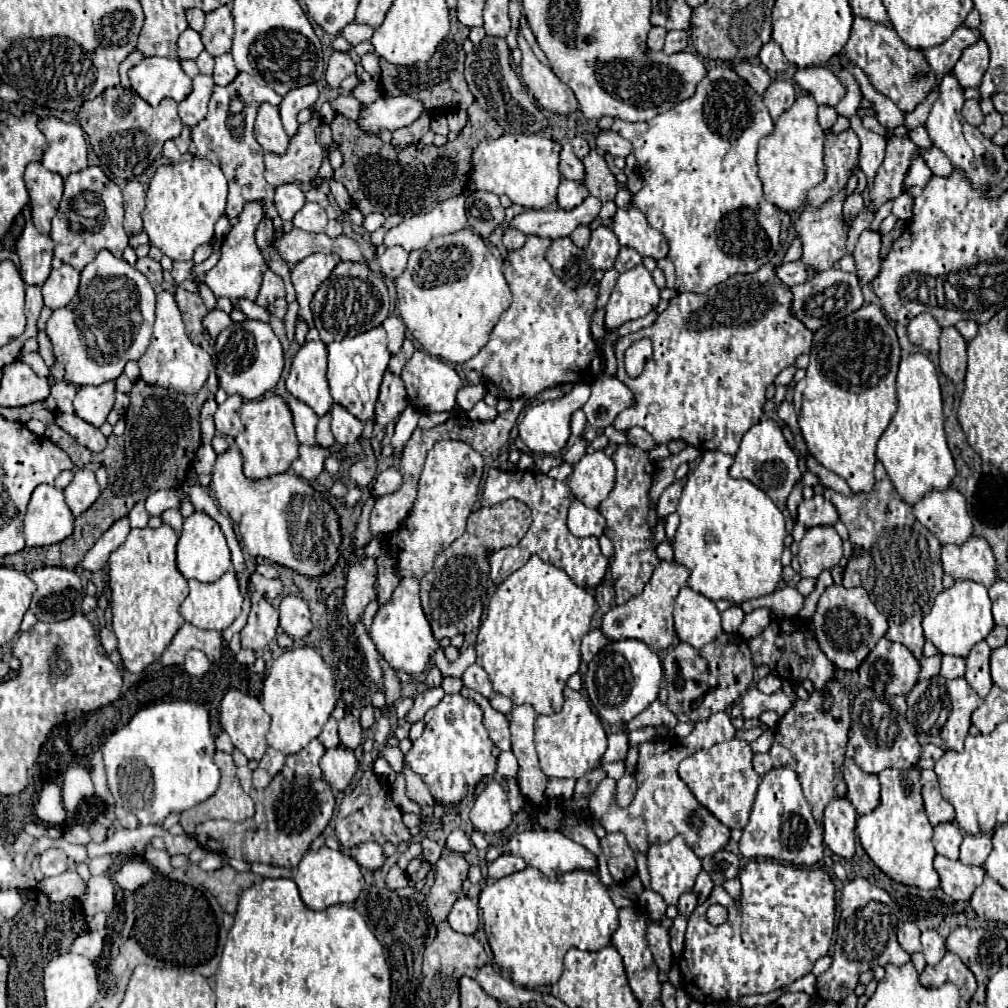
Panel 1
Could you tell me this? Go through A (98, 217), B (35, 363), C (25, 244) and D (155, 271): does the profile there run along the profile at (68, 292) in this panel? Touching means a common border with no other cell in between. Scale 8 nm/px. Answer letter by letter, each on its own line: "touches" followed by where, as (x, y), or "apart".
A: touches (72, 266)
B: apart
C: touches (47, 278)
D: apart

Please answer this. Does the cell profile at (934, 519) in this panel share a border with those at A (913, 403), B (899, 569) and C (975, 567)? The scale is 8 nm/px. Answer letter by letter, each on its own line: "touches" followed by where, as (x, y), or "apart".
A: touches (932, 491)
B: touches (917, 521)
C: touches (958, 544)

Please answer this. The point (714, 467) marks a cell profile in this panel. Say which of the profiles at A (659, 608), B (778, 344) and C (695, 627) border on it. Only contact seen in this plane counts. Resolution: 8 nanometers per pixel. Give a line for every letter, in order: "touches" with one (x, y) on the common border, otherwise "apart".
A: touches (685, 567)
B: touches (719, 451)
C: touches (700, 593)

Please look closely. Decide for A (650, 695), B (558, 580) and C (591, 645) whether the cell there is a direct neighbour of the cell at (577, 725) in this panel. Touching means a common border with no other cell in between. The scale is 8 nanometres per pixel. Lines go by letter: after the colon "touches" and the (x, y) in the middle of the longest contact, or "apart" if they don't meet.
A: touches (596, 713)
B: touches (560, 705)
C: apart

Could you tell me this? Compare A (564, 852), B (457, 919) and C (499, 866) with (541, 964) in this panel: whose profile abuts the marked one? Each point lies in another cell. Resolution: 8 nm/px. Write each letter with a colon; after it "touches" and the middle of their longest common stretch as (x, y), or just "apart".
A: touches (558, 875)
B: touches (479, 913)
C: touches (508, 875)

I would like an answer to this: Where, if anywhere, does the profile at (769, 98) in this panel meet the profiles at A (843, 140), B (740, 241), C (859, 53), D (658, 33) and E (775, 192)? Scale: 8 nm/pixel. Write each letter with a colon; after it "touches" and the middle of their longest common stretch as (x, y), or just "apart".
A: apart
B: touches (767, 109)
C: apart
D: apart
E: touches (788, 107)

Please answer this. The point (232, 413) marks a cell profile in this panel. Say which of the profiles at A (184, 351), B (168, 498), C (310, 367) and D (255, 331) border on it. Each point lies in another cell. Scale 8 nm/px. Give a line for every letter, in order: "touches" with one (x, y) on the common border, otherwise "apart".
A: apart
B: apart
C: apart
D: touches (237, 393)

